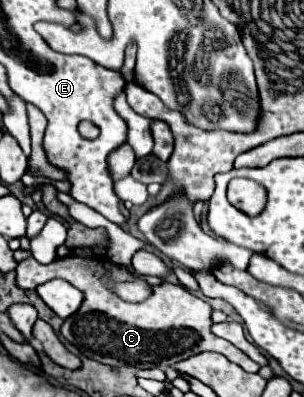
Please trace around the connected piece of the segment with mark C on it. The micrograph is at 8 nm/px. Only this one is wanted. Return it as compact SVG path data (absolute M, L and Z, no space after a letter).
M68 255L62 259L54 259L48 265L42 265L34 257L28 257L16 267L16 285L23 290L36 289L54 277L66 279L84 293L84 303L80 311L64 321L62 335L66 337L68 343L76 345L82 355L94 361L100 361L110 367L150 365L164 369L166 365L198 355L202 351L214 351L224 355L228 361L240 365L248 373L258 373L260 369L260 365L254 363L250 357L246 357L240 349L234 349L234 345L230 345L226 339L216 337L210 331L212 307L194 293L186 291L182 285L162 281L160 285L152 287L152 293L146 301L128 303L122 301L106 285L106 281L102 281L102 277L110 277L110 281L130 281L130 273L126 273L118 265L112 265L108 271L106 265L102 265L102 257L96 255L92 257Z

